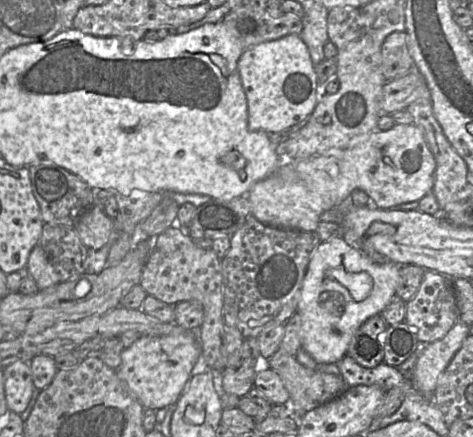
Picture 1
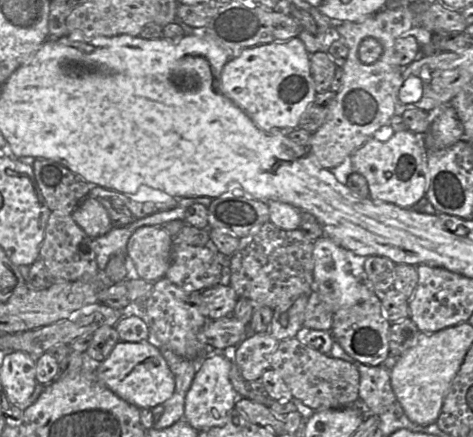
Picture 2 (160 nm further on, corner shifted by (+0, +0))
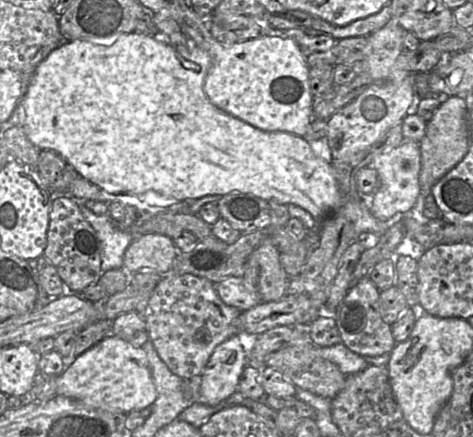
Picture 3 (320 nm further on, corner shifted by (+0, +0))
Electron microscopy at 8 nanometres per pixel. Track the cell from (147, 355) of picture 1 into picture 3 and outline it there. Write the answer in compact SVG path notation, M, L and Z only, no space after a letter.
M113 335L107 336L94 347L82 353L73 364L66 367L64 372L57 376L57 394L80 400L97 408L123 414L141 412L151 407L157 399L157 391L143 347L135 347Z

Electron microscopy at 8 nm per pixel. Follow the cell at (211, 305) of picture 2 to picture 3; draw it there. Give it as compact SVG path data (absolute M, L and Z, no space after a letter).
M232 276L216 285L220 299L228 306L235 307L245 312L260 304L261 298L258 291L249 290L243 277Z

